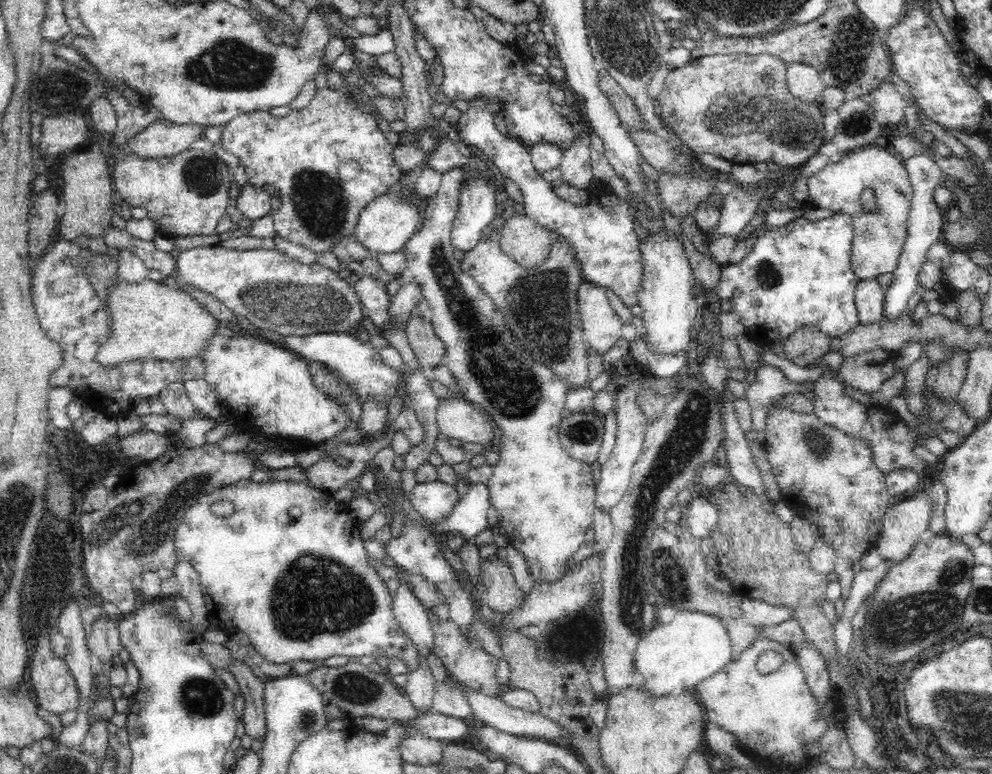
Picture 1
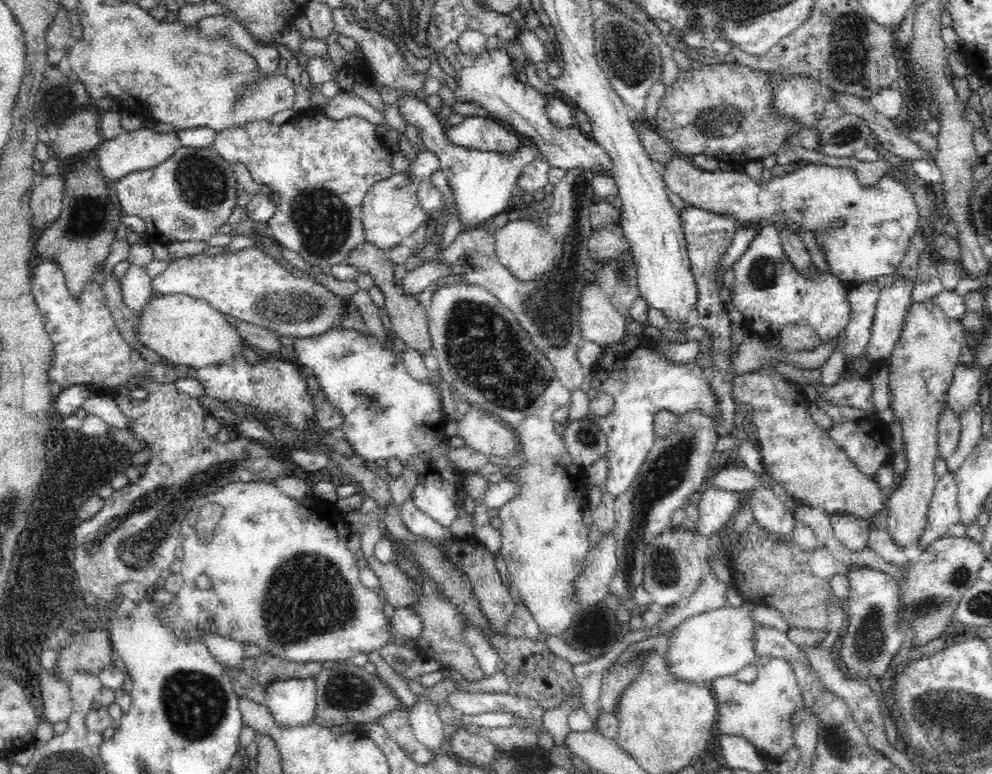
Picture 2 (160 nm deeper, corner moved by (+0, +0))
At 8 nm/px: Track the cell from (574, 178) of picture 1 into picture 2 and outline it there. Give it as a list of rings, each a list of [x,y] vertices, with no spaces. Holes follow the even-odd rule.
[[[582,169],[566,172],[566,176],[553,186],[554,199],[543,218],[548,234],[555,240],[555,263],[552,270],[530,282],[520,282],[503,265],[496,254],[495,238],[485,229],[462,231],[454,242],[442,250],[444,261],[451,266],[452,274],[460,274],[463,280],[489,290],[514,312],[522,328],[528,332],[538,347],[555,368],[562,385],[572,393],[579,390],[588,371],[577,359],[577,348],[581,338],[579,312],[581,294],[588,284],[585,281],[588,256],[588,238],[591,232],[590,206],[593,204],[594,174]]]

